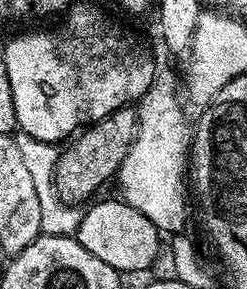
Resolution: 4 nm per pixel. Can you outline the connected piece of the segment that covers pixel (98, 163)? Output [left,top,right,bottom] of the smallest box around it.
[54,107,138,206]

